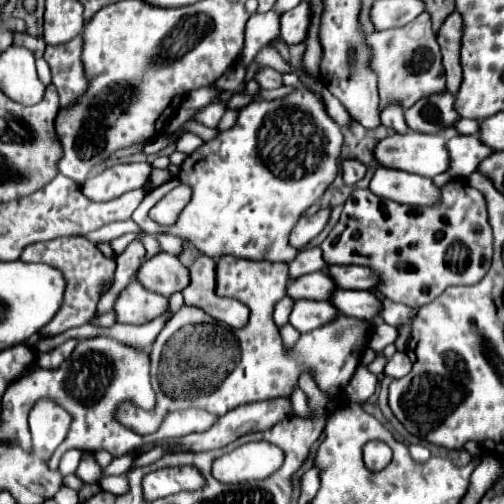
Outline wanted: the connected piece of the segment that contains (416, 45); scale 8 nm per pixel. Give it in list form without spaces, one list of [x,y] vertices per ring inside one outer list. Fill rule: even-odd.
[[[423,12],[419,18],[415,18],[411,24],[403,28],[391,28],[383,32],[373,32],[367,36],[367,44],[373,52],[373,70],[379,76],[379,94],[381,94],[381,108],[385,108],[389,102],[399,100],[403,108],[409,108],[415,104],[415,100],[427,96],[445,92],[445,78],[443,78],[443,64],[441,64],[441,50],[437,44],[437,36],[433,32],[431,14]],[[417,52],[417,54],[415,54]],[[421,52],[431,58],[429,68],[417,70],[413,62],[421,62]]]

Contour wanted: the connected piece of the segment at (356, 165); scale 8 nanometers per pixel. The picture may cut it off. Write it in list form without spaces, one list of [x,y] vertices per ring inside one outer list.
[[[355,158],[341,160],[341,170],[343,170],[343,180],[349,186],[357,184],[365,176],[365,166],[359,160],[355,160]]]

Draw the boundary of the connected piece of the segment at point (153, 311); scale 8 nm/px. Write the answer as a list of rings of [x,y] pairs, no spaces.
[[[131,282],[121,290],[115,302],[115,314],[119,322],[129,324],[147,324],[157,316],[163,316],[169,310],[169,300],[161,294],[155,294],[143,288],[139,282]]]

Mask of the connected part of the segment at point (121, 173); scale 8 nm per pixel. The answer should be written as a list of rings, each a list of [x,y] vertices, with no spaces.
[[[129,162],[107,168],[95,178],[87,178],[83,184],[83,194],[93,202],[113,200],[129,190],[141,188],[151,172],[149,162]]]

